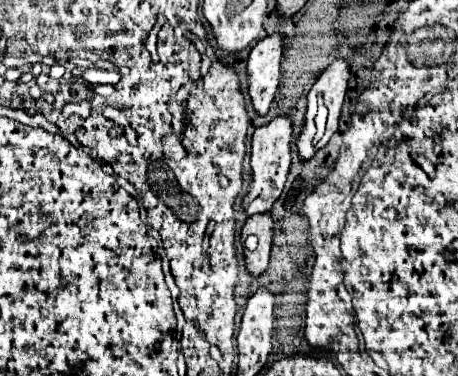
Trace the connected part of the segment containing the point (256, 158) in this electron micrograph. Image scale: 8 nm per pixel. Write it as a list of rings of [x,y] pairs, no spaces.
[[[278,115],[264,127],[258,127],[252,135],[252,149],[250,149],[250,165],[252,165],[252,185],[250,191],[244,199],[244,209],[248,215],[256,213],[266,213],[272,209],[274,201],[280,197],[282,187],[286,183],[288,171],[290,171],[290,161],[292,161],[292,151],[290,145],[294,141],[292,133],[292,119],[288,115]]]

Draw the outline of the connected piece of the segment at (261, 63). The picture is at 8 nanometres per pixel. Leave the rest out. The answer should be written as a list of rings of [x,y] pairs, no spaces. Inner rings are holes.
[[[272,33],[260,39],[248,57],[248,75],[250,75],[250,95],[254,101],[254,109],[264,115],[278,91],[280,85],[280,67],[284,55],[282,33]]]

